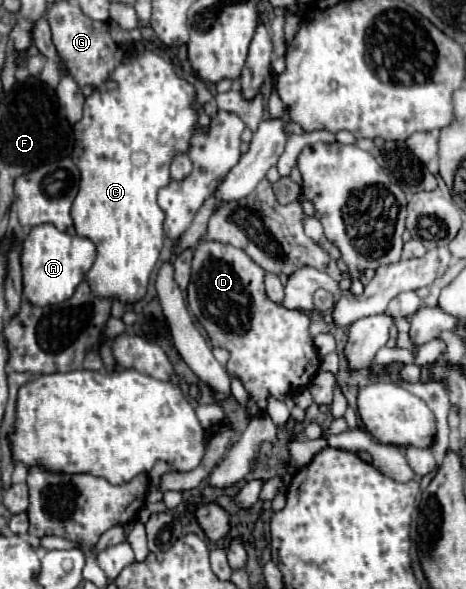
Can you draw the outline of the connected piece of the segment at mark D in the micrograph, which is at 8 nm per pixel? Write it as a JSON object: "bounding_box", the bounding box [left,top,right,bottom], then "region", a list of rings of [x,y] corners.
{"bounding_box":[186,240,320,410],"region":[[[202,240],[194,250],[192,270],[194,272],[186,290],[188,308],[196,316],[198,324],[206,330],[210,344],[230,352],[226,370],[232,378],[238,378],[244,384],[256,406],[266,410],[270,396],[284,402],[294,392],[304,390],[320,368],[320,356],[314,346],[314,338],[310,336],[310,314],[304,314],[302,310],[286,310],[282,304],[272,302],[264,290],[264,270],[240,248]]]}

